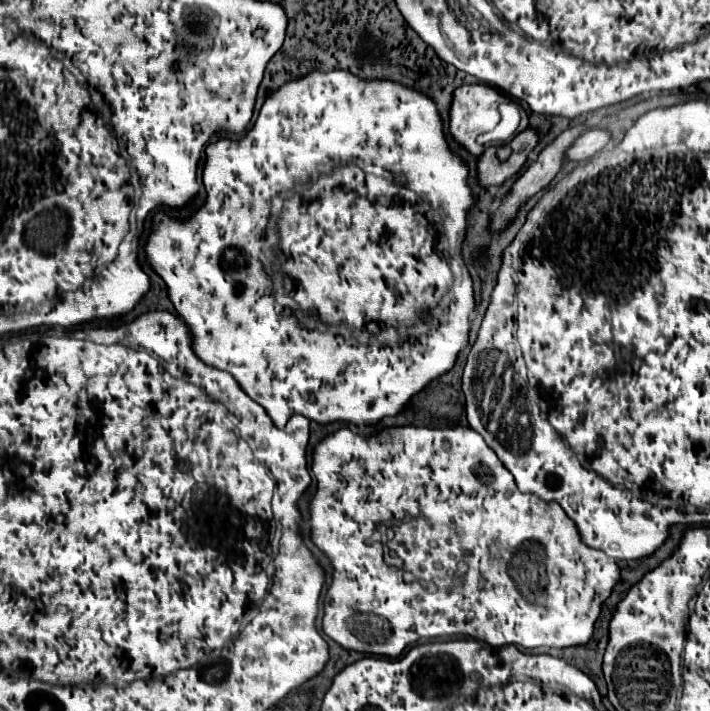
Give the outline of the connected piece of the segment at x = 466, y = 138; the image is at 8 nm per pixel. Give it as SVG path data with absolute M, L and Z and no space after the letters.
M471 84L471 86L459 86L455 92L453 92L453 102L451 102L451 110L449 110L449 134L451 138L461 144L469 154L473 156L479 156L485 146L479 146L475 142L475 138L483 132L489 132L495 128L495 124L499 122L499 112L497 112L497 106L505 102L505 96L489 86L489 84Z

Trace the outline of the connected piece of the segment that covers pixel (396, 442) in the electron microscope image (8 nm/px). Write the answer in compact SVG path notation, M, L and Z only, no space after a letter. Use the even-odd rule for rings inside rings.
M393 426L381 428L385 434L373 434L363 438L353 434L349 428L339 428L337 432L325 436L313 448L311 472L317 478L317 492L309 502L309 536L311 542L329 558L331 562L331 586L327 588L327 604L323 606L323 632L341 644L345 650L355 650L373 656L389 656L399 658L405 646L421 640L421 638L443 638L443 636L467 636L473 640L487 642L489 646L505 646L515 644L519 648L531 650L539 646L547 648L569 648L569 646L585 646L595 630L595 622L599 618L601 604L611 596L613 588L619 584L621 570L613 558L609 558L603 550L595 550L581 540L581 534L573 520L565 514L565 510L557 502L545 502L533 494L523 494L513 484L511 472L503 466L497 454L485 444L481 434L473 432L473 428L457 426L457 428L419 428L419 426ZM387 530L395 530L395 538L389 540ZM467 556L467 574L463 576L463 584L453 584L449 578L449 570L457 570L457 562ZM523 594L533 596L533 602Z

